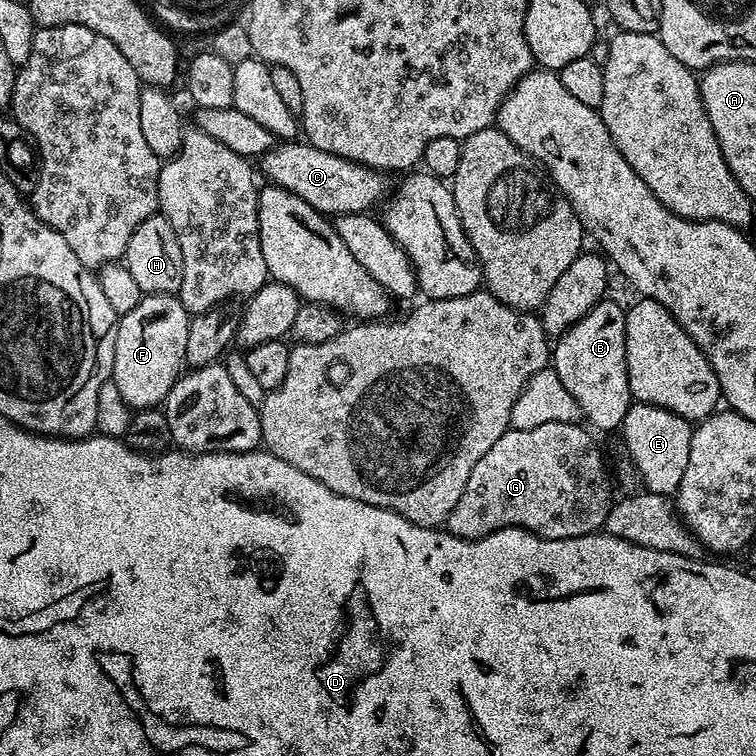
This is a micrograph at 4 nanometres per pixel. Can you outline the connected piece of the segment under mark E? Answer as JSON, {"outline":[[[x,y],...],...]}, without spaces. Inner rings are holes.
{"outline":[[[634,402],[622,425],[624,444],[628,447],[628,456],[640,475],[645,489],[659,496],[671,497],[686,474],[686,462],[690,459],[690,438],[693,425],[686,418],[666,410],[662,406]]]}

